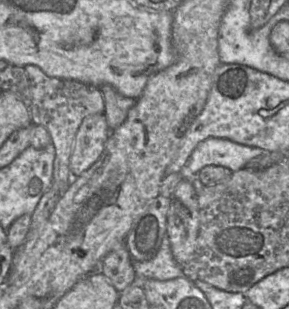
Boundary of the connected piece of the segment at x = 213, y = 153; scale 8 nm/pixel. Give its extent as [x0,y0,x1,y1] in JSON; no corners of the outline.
[182,138,271,177]

